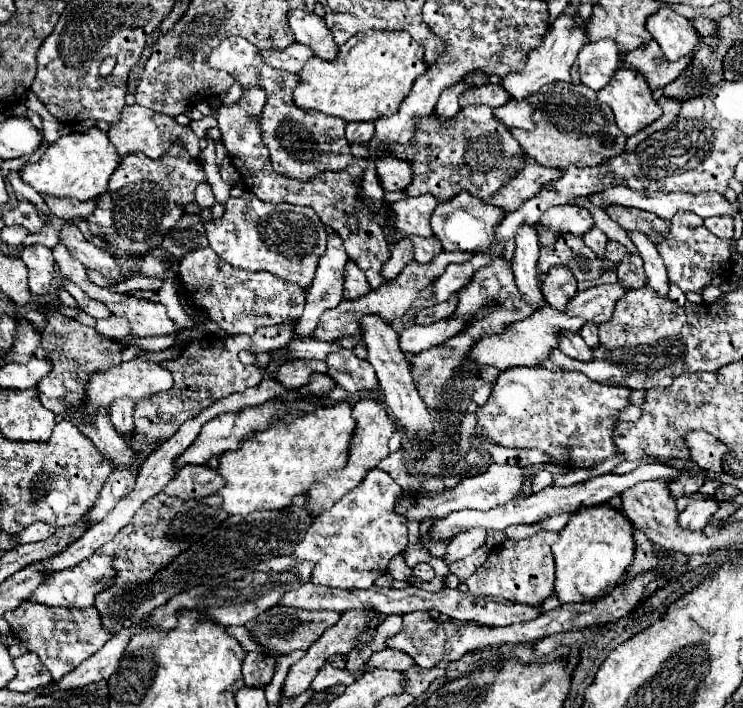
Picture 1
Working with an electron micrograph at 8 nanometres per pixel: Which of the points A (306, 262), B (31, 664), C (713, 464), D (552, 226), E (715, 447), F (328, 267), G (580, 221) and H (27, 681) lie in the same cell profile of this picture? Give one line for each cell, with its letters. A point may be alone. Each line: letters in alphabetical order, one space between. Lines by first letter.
A
B H
C E
D G
F

